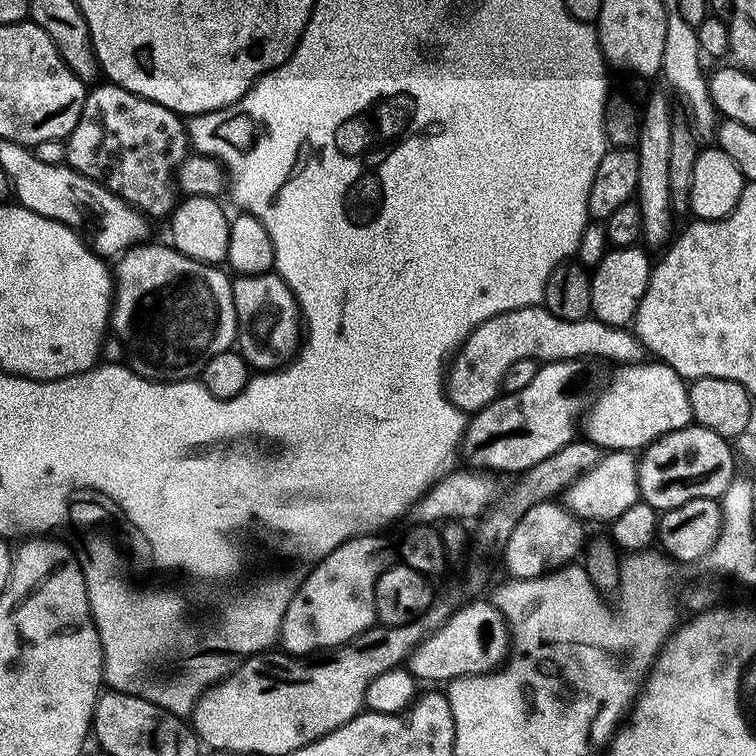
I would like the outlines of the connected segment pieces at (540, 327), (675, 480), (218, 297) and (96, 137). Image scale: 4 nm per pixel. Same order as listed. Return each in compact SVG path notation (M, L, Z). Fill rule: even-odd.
M543 306L519 308L498 314L482 322L460 345L446 372L446 391L450 402L465 414L475 414L501 395L504 375L518 358L537 362L579 360L601 356L617 360L617 365L643 364L646 349L643 342L627 327L615 328L595 318L570 322L550 314Z
M693 422L682 430L662 434L662 438L639 453L636 469L640 500L660 514L694 498L719 501L737 475L736 464L738 460L733 445L725 437Z
M141 242L115 261L110 332L124 344L127 367L139 376L147 380L187 380L195 377L214 354L227 352L235 345L232 280L223 267L198 262L173 248L171 243L152 243Z
M103 83L87 89L82 114L72 133L66 137L64 158L68 167L98 182L149 218L171 217L172 209L178 203L178 192L174 187L176 167L190 154L185 121L166 106L158 106L158 102L150 102L117 84Z

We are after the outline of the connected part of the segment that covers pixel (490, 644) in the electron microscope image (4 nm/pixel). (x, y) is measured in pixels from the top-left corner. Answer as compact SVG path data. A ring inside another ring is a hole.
M472 598L461 603L449 615L445 624L438 626L406 661L406 667L417 681L457 680L463 676L477 676L482 672L494 672L510 655L508 623L491 599Z

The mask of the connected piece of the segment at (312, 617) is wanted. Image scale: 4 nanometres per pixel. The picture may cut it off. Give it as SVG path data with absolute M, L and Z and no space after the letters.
M369 534L350 538L342 542L333 552L326 554L322 562L318 562L308 571L308 577L298 586L282 618L278 644L289 656L311 656L339 648L341 644L348 643L377 623L376 583L382 573L394 563L393 545L391 548L382 537L380 534Z

